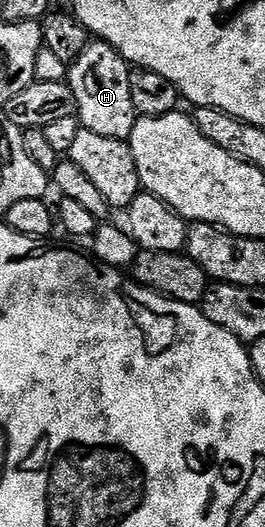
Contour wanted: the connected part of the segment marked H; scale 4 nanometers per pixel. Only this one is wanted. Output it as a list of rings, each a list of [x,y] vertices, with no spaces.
[[[92,42],[68,69],[66,83],[74,90],[76,111],[83,127],[94,130],[106,138],[127,140],[134,130],[138,113],[134,98],[130,96],[130,65],[114,50],[103,42]]]

